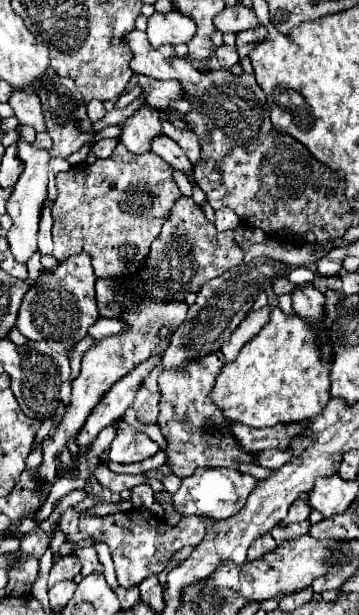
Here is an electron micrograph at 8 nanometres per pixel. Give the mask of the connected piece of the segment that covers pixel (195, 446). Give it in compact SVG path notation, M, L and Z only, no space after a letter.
M213 352L197 362L191 362L185 368L163 370L159 376L159 428L167 440L167 464L179 478L191 476L201 466L239 470L241 464L255 462L255 456L251 456L251 452L239 452L239 446L235 444L235 436L231 432L231 422L227 420L227 416L223 416L223 412L219 412L219 406L209 396L223 366L223 354Z

